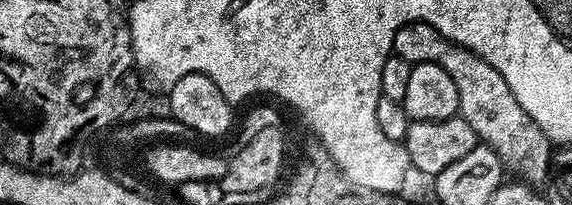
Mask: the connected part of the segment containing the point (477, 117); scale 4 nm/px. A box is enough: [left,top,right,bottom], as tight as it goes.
[393,21,553,187]

